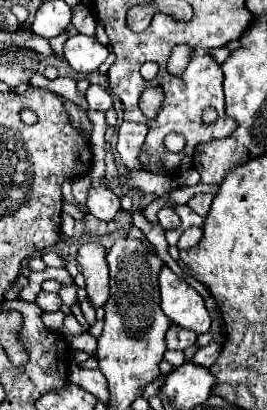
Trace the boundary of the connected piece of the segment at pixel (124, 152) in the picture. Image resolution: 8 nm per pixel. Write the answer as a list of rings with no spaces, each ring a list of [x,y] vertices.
[[[124,121],[119,126],[117,150],[128,170],[134,170],[134,172],[142,170],[142,166],[138,164],[140,162],[138,156],[147,133],[148,126],[146,124]]]

